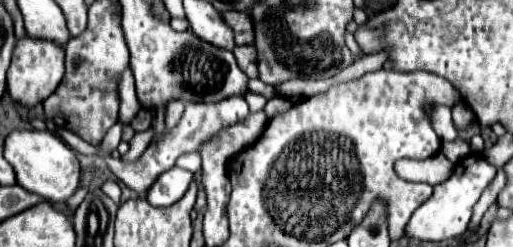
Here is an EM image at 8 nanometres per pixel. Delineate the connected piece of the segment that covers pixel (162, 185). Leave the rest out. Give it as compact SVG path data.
M174 166L172 170L164 172L152 184L152 190L148 192L148 202L152 206L158 206L158 208L176 204L186 194L192 178L194 178L192 172L186 172L186 170L178 168L178 166Z

